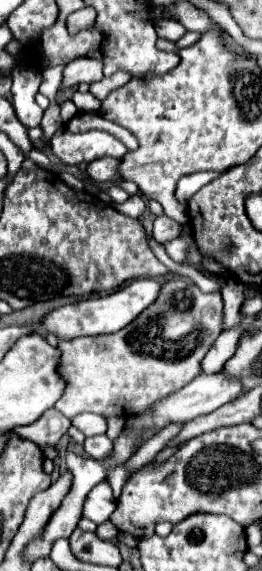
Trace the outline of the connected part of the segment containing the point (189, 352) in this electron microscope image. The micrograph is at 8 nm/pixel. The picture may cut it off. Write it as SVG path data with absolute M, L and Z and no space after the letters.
M176 278L164 282L158 300L128 328L108 336L60 340L60 374L68 386L54 408L66 418L82 412L110 418L148 411L156 400L170 396L202 374L200 362L222 332L222 308L220 292L202 292L198 286Z

